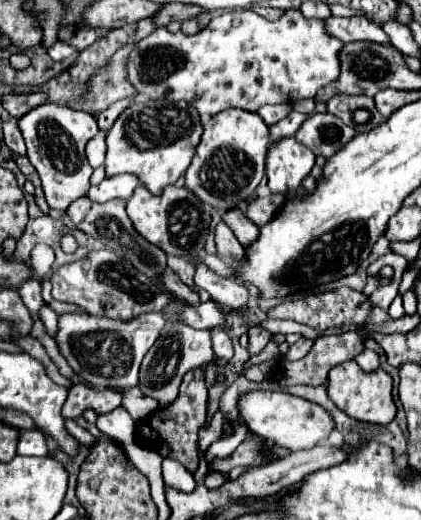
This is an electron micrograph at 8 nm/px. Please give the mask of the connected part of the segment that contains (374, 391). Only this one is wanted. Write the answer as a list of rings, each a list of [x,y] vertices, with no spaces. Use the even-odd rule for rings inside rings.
[[[356,361],[340,363],[328,375],[328,395],[340,411],[358,421],[388,425],[396,417],[396,405],[392,399],[392,377],[384,369],[364,373]]]

